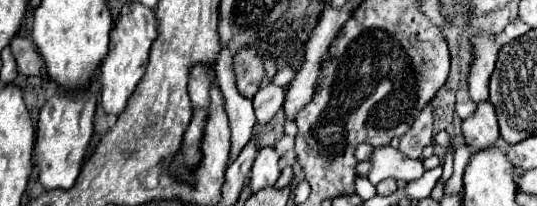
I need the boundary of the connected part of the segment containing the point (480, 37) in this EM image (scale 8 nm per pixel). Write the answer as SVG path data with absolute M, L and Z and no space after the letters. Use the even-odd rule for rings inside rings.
M477 33L473 37L473 49L475 49L475 61L471 65L469 73L469 95L473 103L483 103L489 97L489 75L495 67L495 57L501 45L493 41L493 35L489 33Z

